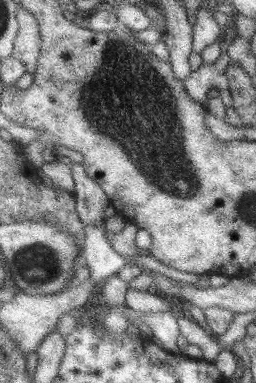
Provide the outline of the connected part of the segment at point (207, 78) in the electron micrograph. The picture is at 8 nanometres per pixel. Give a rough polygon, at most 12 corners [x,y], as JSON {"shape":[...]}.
{"shape":[[226,52],[204,63],[185,82],[196,102],[206,104],[212,87],[229,88]]}

